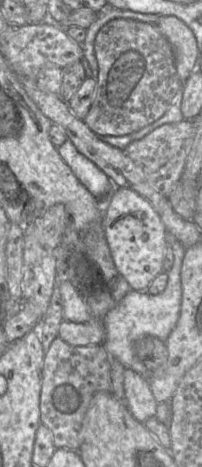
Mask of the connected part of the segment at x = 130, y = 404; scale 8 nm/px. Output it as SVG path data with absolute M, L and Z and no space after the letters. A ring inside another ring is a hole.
M132 369L124 371L126 405L133 417L141 423L156 415L158 402L149 382Z

